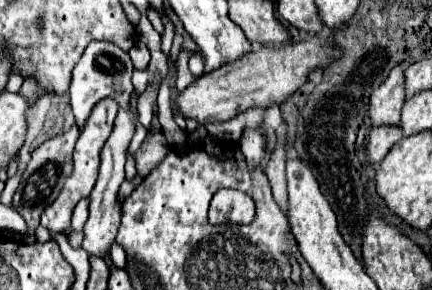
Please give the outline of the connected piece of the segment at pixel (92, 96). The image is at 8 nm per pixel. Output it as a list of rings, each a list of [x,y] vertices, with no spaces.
[[[92,40],[88,44],[88,48],[84,50],[80,62],[72,72],[72,82],[70,82],[70,104],[76,116],[76,124],[80,128],[90,116],[90,110],[94,108],[94,104],[100,102],[102,98],[112,96],[120,106],[128,106],[128,98],[132,94],[132,70],[134,70],[132,58],[114,42]]]

